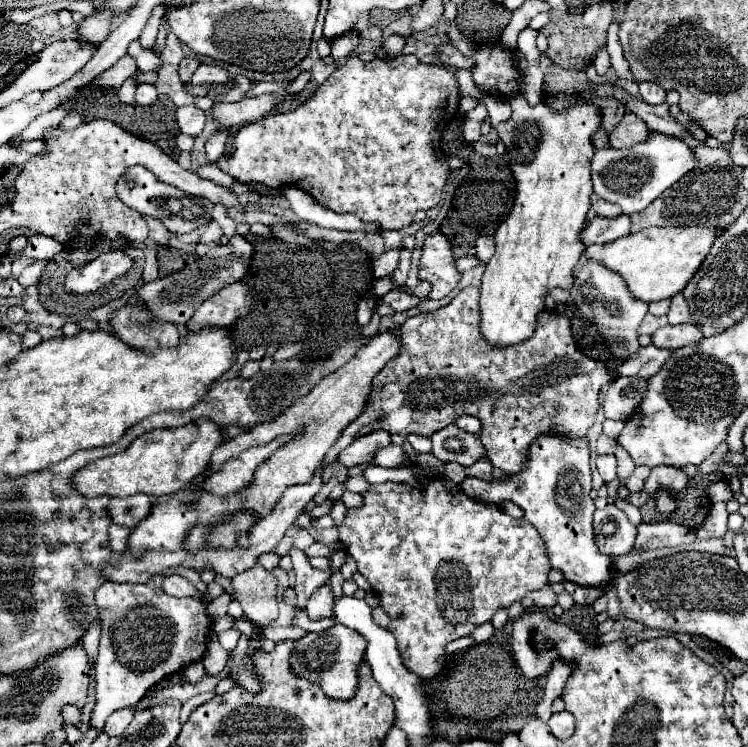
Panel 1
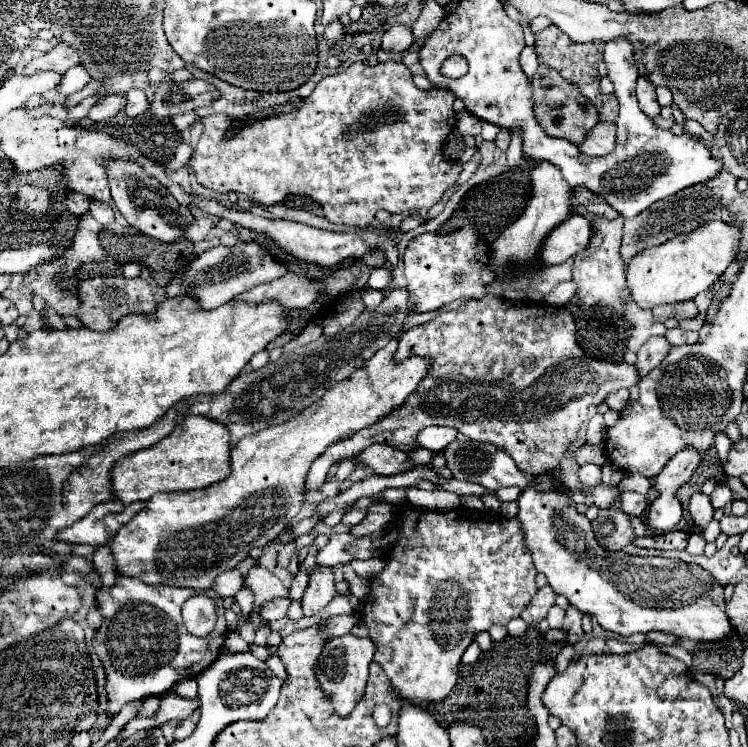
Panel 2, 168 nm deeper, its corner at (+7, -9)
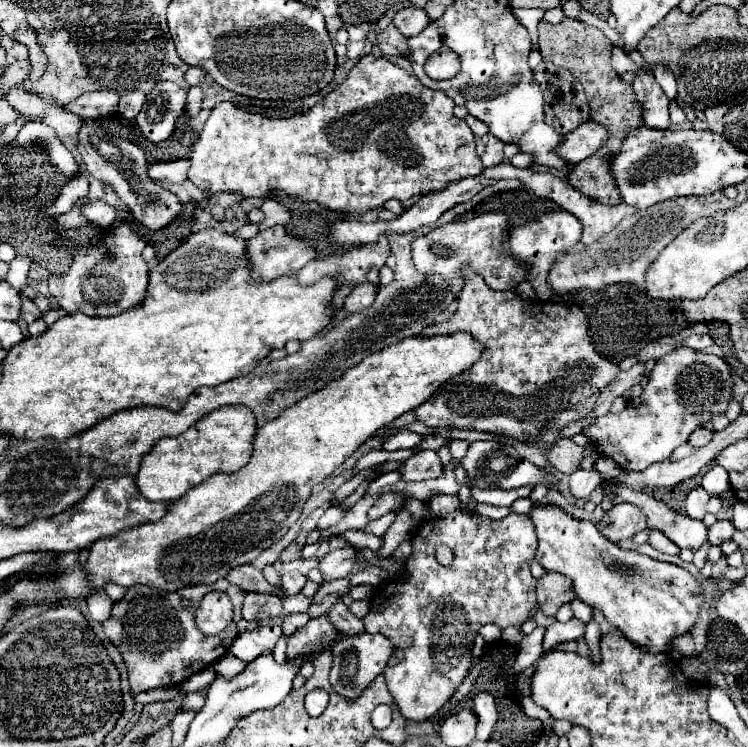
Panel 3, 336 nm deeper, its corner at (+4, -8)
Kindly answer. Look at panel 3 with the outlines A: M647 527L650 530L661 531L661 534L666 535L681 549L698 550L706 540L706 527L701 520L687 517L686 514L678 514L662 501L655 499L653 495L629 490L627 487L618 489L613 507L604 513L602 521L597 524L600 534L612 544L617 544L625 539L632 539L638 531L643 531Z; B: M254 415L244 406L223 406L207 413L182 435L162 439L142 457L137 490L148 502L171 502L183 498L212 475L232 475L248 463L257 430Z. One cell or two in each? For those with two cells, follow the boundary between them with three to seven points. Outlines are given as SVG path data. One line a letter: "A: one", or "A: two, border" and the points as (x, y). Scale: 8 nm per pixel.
A: two, border (614, 503), (627, 501), (637, 506), (643, 512), (647, 526)
B: one

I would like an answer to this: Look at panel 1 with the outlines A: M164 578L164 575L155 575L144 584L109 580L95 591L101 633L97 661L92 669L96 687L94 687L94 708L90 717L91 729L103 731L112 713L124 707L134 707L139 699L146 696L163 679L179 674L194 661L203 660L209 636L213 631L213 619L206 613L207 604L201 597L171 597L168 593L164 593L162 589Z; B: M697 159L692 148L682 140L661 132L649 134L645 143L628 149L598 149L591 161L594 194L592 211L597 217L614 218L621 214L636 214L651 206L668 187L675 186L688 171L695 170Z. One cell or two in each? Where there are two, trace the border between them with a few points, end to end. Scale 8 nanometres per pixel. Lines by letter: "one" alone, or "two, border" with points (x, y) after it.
A: one
B: two, border (594, 194), (615, 203), (623, 213)

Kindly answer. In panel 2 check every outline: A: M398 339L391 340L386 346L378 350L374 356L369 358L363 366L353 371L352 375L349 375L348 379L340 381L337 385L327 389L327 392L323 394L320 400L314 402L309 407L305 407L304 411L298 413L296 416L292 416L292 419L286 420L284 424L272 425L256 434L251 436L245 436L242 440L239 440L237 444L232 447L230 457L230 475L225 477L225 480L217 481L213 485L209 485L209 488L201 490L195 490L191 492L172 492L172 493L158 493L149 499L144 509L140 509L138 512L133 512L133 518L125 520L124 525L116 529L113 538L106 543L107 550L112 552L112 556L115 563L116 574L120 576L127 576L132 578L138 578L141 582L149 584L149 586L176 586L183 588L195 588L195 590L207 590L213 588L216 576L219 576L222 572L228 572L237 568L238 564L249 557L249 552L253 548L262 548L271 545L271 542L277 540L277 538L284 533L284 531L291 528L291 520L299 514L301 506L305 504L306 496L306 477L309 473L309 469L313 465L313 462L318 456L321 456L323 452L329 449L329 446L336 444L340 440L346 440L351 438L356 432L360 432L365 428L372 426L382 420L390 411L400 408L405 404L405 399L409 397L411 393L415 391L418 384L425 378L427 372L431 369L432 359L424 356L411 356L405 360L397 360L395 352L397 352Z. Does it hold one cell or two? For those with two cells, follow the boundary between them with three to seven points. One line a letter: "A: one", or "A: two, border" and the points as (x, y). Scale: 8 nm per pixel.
A: one

